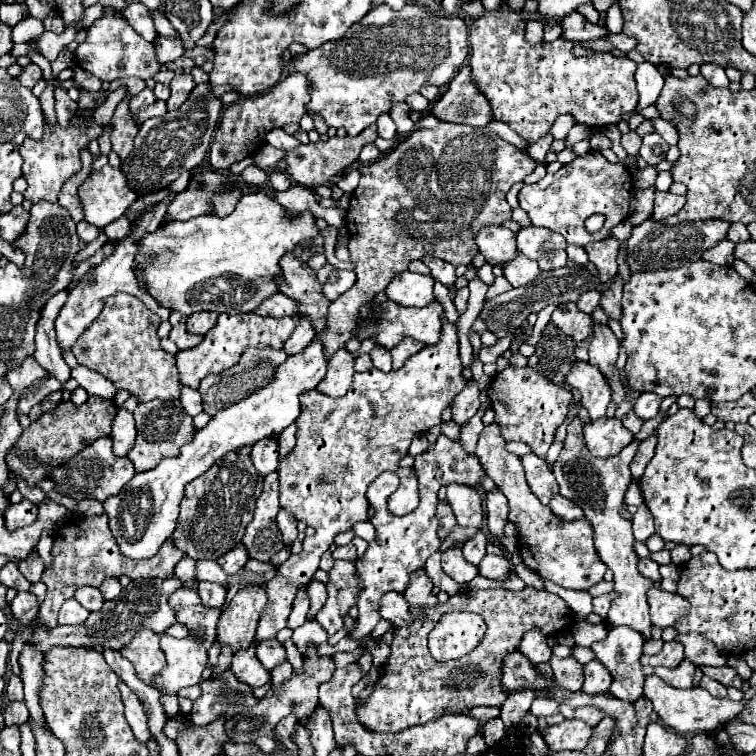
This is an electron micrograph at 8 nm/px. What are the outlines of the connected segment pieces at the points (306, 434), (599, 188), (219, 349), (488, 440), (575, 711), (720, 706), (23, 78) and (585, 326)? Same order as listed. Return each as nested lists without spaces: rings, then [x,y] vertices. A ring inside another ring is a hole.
[[[444,318],[440,342],[408,358],[400,370],[382,372],[372,368],[356,374],[350,390],[340,398],[320,394],[316,388],[302,394],[302,412],[296,420],[296,446],[286,456],[286,464],[278,466],[280,504],[298,522],[312,526],[316,534],[304,540],[300,554],[278,566],[274,580],[266,582],[268,606],[260,616],[256,640],[274,638],[286,626],[296,590],[312,580],[320,556],[328,550],[334,536],[350,530],[360,520],[368,520],[366,490],[378,474],[390,470],[400,476],[400,486],[388,500],[390,514],[404,516],[418,506],[416,474],[412,468],[402,468],[400,460],[408,454],[414,434],[428,432],[442,422],[442,410],[452,404],[464,386],[466,378],[462,376],[458,356],[456,326]]]
[[[588,152],[576,156],[570,164],[562,166],[556,174],[546,174],[534,184],[526,184],[518,198],[520,208],[528,212],[534,226],[544,226],[554,232],[560,232],[568,244],[586,246],[590,242],[600,242],[610,236],[610,230],[628,216],[628,202],[632,194],[632,176],[624,164],[610,164],[602,152]],[[592,214],[604,214],[606,224],[600,234],[590,234],[584,228],[584,222]]]
[[[220,314],[216,326],[212,330],[208,330],[208,334],[204,336],[204,342],[200,342],[194,348],[180,350],[176,354],[180,382],[186,386],[192,386],[192,388],[198,388],[200,380],[206,374],[216,374],[216,372],[222,372],[222,370],[234,366],[236,360],[240,358],[240,354],[248,346],[282,348],[294,328],[296,328],[296,318],[288,318],[288,316],[286,318],[260,318],[258,314],[236,314],[236,316]]]
[[[494,422],[484,426],[478,438],[476,454],[486,474],[496,482],[498,490],[508,498],[508,504],[510,504],[508,518],[510,522],[516,522],[520,526],[518,550],[522,554],[524,564],[530,570],[570,590],[588,590],[592,584],[598,584],[600,580],[604,580],[608,566],[596,554],[592,524],[586,518],[574,520],[574,522],[562,522],[552,514],[548,506],[544,506],[532,494],[532,490],[528,488],[528,482],[524,480],[524,466],[520,466],[520,456],[510,454],[506,450],[506,440],[500,438],[500,428]]]
[[[560,704],[560,712],[566,718],[580,718],[584,722],[588,722],[590,726],[596,726],[604,714],[600,714],[600,710],[596,710],[594,706],[582,706],[582,708],[570,708],[566,704]]]
[[[646,676],[644,680],[644,696],[652,700],[654,710],[664,720],[666,726],[680,734],[696,734],[700,730],[714,730],[724,726],[728,720],[732,720],[748,702],[732,702],[730,698],[712,698],[708,690],[704,688],[692,688],[692,690],[678,690],[668,686],[658,676]]]
[[[28,64],[22,68],[22,72],[18,74],[18,80],[22,82],[22,86],[26,88],[32,88],[36,84],[36,80],[42,78],[42,70],[36,66],[36,64]]]
[[[574,302],[560,304],[552,312],[552,322],[556,326],[560,326],[564,330],[564,334],[572,336],[576,342],[582,342],[592,336],[592,326],[594,326],[592,314],[582,312]]]

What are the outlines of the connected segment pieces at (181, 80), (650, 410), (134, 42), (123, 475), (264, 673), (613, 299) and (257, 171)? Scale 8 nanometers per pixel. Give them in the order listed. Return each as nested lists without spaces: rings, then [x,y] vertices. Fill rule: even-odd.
[[[176,74],[170,82],[170,98],[166,100],[168,110],[178,110],[194,86],[196,82],[190,74]]]
[[[642,392],[634,404],[634,412],[642,420],[650,420],[660,412],[660,404],[662,404],[662,398],[656,398],[656,394],[652,392]]]
[[[106,10],[106,14],[86,30],[86,40],[78,44],[74,54],[76,54],[78,66],[84,70],[92,68],[92,74],[96,78],[138,76],[142,80],[148,80],[160,70],[160,64],[156,62],[156,56],[154,56],[154,44],[144,42],[144,38],[140,38],[140,34],[136,34],[132,26],[124,22],[124,18],[114,16],[112,10]]]
[[[104,436],[98,438],[96,442],[92,442],[90,446],[86,446],[82,452],[78,452],[74,458],[70,458],[70,462],[54,468],[50,472],[50,478],[56,480],[58,492],[62,494],[70,494],[76,500],[84,500],[84,498],[94,498],[104,502],[108,496],[118,494],[122,490],[122,486],[134,476],[134,464],[128,458],[118,458],[112,452],[112,438]]]
[[[256,640],[248,646],[248,650],[238,650],[232,654],[232,672],[238,680],[250,684],[252,688],[258,688],[270,680],[268,670],[260,666],[260,660],[256,658]]]
[[[618,276],[618,280],[608,290],[602,292],[600,306],[602,306],[602,310],[606,312],[608,318],[614,318],[614,320],[622,318],[622,306],[620,306],[620,302],[622,302],[622,286],[624,286],[624,282]]]
[[[254,164],[248,166],[240,176],[242,176],[242,180],[248,182],[250,186],[262,186],[262,184],[268,180],[268,174],[266,174],[262,168],[254,166]]]

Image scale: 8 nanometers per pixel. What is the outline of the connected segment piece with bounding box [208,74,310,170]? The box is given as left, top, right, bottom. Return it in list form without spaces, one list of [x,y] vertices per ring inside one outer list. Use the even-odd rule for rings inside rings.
[[[290,74],[282,82],[278,82],[272,90],[264,94],[256,94],[252,98],[240,98],[238,102],[230,104],[222,112],[220,126],[214,134],[212,146],[208,160],[214,170],[228,170],[234,162],[240,162],[248,154],[258,152],[266,142],[268,130],[282,128],[290,122],[300,122],[300,118],[306,114],[306,104],[308,104],[308,78],[304,74]]]

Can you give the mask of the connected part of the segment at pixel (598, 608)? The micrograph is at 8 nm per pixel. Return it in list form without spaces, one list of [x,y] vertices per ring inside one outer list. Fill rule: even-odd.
[[[610,592],[610,594],[602,594],[602,596],[594,598],[594,602],[592,602],[592,608],[594,608],[594,610],[592,610],[592,612],[598,614],[598,616],[602,616],[602,620],[606,620],[612,600],[614,600],[614,592]]]

